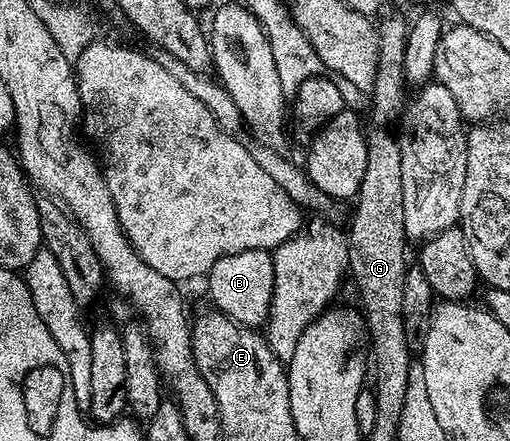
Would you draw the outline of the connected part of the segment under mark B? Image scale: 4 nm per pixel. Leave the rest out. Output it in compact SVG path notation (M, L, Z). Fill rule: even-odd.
M267 249L236 252L222 256L206 276L213 305L219 312L246 328L263 326L270 315L272 291L275 285L273 254Z

